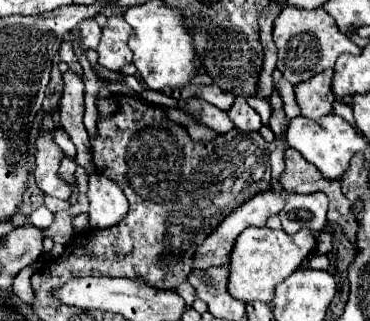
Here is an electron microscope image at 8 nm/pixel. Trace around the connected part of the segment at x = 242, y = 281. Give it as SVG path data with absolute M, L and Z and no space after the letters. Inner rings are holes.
M247 227L235 241L231 257L229 257L229 283L227 291L231 297L249 303L249 301L269 301L275 287L287 279L299 265L309 257L309 253L315 249L313 233L303 229L295 235L287 235L283 229L273 231L269 227L257 229Z

